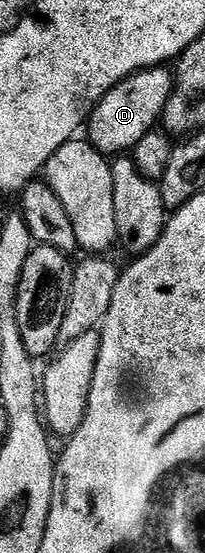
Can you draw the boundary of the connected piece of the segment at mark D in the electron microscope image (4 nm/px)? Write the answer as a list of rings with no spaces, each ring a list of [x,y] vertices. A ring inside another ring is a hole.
[[[163,66],[135,71],[114,86],[94,107],[88,120],[88,141],[107,157],[116,157],[133,150],[144,133],[159,122],[173,89],[174,75],[166,72]]]

